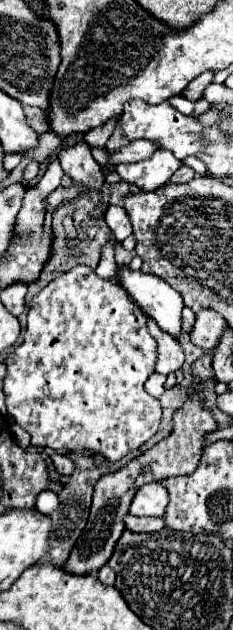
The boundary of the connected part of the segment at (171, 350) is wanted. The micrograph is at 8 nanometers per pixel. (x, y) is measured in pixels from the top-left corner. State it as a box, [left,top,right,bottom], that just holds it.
[148,319,184,373]

